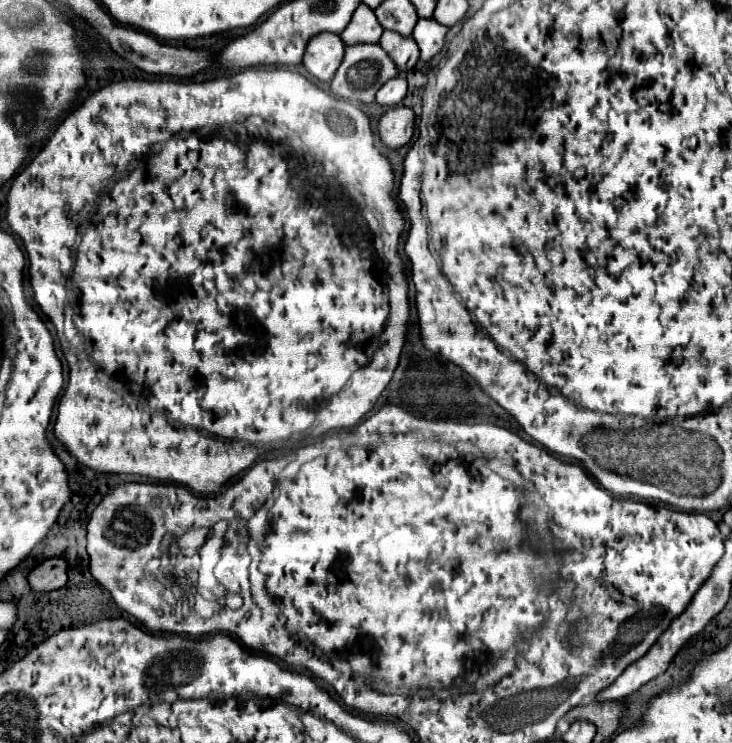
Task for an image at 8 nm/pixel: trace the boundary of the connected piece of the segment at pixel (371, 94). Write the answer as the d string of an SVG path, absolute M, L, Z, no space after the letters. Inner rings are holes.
M354 44L354 46L346 46L344 60L336 76L332 78L332 92L344 100L358 100L368 104L368 102L374 102L380 86L396 76L400 76L400 72L396 70L396 64L392 62L392 58L384 54L380 44Z

